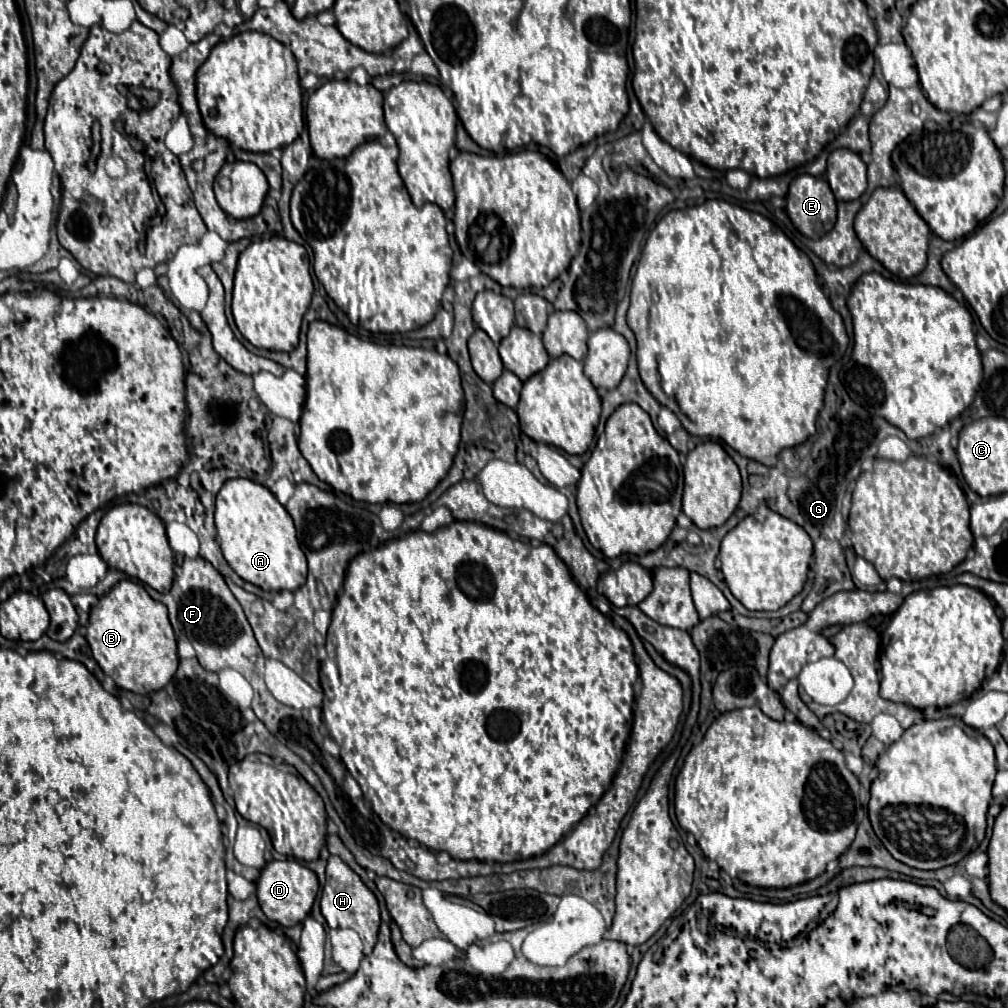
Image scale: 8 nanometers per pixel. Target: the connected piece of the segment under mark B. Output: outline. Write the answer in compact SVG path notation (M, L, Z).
M129 579L115 583L107 595L99 597L97 605L91 609L87 641L93 651L95 661L103 669L103 673L109 675L121 689L141 693L141 695L153 693L153 691L163 689L177 671L177 663L179 663L177 643L175 643L173 627L167 617L167 607L163 607L163 603L155 601L139 583L133 583Z

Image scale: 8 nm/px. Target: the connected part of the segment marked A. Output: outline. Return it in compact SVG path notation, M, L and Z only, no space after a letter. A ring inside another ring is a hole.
M229 479L215 499L215 529L231 569L263 591L295 591L305 583L307 559L299 547L295 525L285 507L265 487L249 479Z

